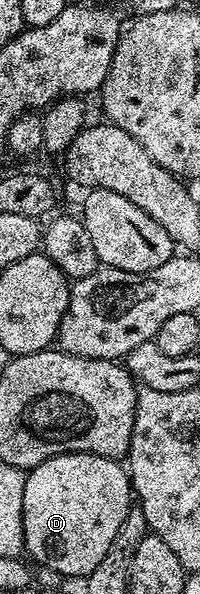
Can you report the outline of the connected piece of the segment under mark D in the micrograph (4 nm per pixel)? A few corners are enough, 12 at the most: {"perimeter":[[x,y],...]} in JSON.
{"perimeter":[[64,453],[28,470],[25,553],[88,577],[127,511],[112,457]]}

